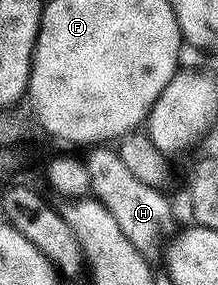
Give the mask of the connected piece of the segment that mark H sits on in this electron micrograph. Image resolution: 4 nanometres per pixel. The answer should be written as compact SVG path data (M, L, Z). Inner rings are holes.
M94 147L87 153L90 154L85 154L84 160L90 176L90 193L97 201L104 203L104 207L108 207L108 212L111 213L112 219L116 219L120 231L124 231L124 235L128 235L128 243L132 243L132 247L136 247L136 251L140 255L147 259L154 259L158 248L162 245L162 237L168 236L174 229L174 209L170 206L169 199L161 193L161 188L148 183L140 183L140 179L136 179L136 175L132 175L132 171L128 171L128 167L113 148Z

